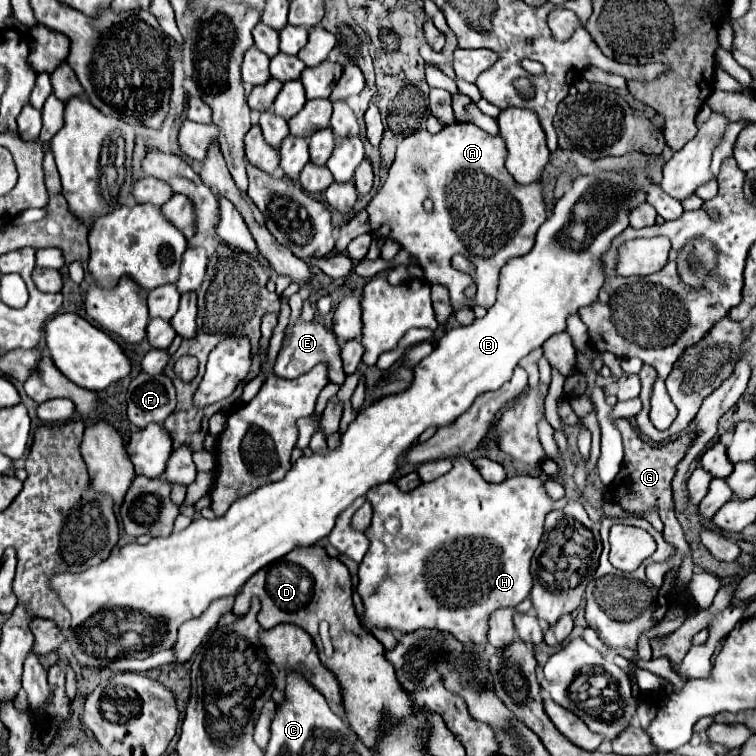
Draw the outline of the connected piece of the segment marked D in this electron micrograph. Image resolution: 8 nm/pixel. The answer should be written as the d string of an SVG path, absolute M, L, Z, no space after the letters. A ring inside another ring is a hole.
M315 544L313 546L313 574L309 574L307 570L301 572L285 562L265 566L257 574L253 574L245 582L243 590L235 596L233 612L237 616L247 614L251 606L251 598L257 596L261 600L261 610L257 614L257 622L261 624L261 628L269 630L277 626L279 622L291 622L307 630L319 648L319 656L323 664L327 664L327 668L335 672L341 684L343 706L347 710L351 728L355 730L355 734L367 748L375 748L379 736L383 734L385 720L389 718L395 722L405 716L411 716L413 700L409 694L401 690L395 678L395 670L383 656L385 648L381 646L381 642L375 636L363 632L359 618L355 614L353 602L351 602L351 594L353 594L353 584L351 584L347 566L341 564L337 558L327 556L327 552ZM319 622L329 624L333 656L325 656L323 652L323 642L319 638Z

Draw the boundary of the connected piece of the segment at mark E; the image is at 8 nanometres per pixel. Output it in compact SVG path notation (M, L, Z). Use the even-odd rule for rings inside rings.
M301 318L295 320L295 324L285 332L287 344L281 348L277 362L275 362L275 374L287 380L299 378L303 374L307 374L315 364L325 362L329 366L329 380L335 384L343 384L345 382L345 372L343 372L343 364L341 364L341 356L339 356L339 346L335 340L335 334L325 328L323 322L319 322L317 318L311 322L305 322Z

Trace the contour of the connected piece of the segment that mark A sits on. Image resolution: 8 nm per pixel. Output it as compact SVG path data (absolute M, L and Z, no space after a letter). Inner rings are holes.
M453 124L453 128L443 128L437 134L417 130L397 146L397 156L393 166L389 168L385 184L367 204L371 234L383 240L389 238L397 242L409 254L411 262L419 262L429 284L447 286L451 292L453 310L459 310L463 306L491 308L495 304L501 268L507 264L507 260L525 256L533 248L535 234L547 218L547 208L543 200L545 186L539 180L527 186L517 184L513 176L505 170L505 154L507 152L503 138L487 136L475 124ZM427 198L433 200L433 212L423 210L423 200ZM457 252L461 252L475 264L475 278L463 272L453 272L451 256ZM471 284L477 286L477 294L473 298L467 298L465 288Z

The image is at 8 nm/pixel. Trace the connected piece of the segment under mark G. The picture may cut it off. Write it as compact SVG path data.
M619 418L615 420L615 426L621 430L623 434L623 446L625 446L625 460L621 465L621 470L616 476L613 484L611 485L611 492L614 495L614 487L618 487L620 484L626 484L628 489L631 490L629 496L623 496L618 498L618 503L623 506L623 510L629 510L633 514L641 514L641 512L649 512L657 506L657 512L665 524L665 530L663 530L663 538L665 542L669 542L673 548L675 548L675 556L669 556L667 562L653 562L647 566L647 574L649 574L649 580L661 588L663 584L663 576L669 572L669 570L679 570L681 566L681 558L685 552L689 552L689 544L685 542L683 538L683 530L675 518L675 510L673 510L673 500L671 500L671 480L675 476L675 470L677 470L677 464L679 460L685 456L685 450L691 446L691 434L685 434L681 438L677 438L675 442L669 442L669 444L663 444L663 446L651 446L647 442L643 442L639 438L639 434L633 430L633 426L629 424L629 420L625 418Z

